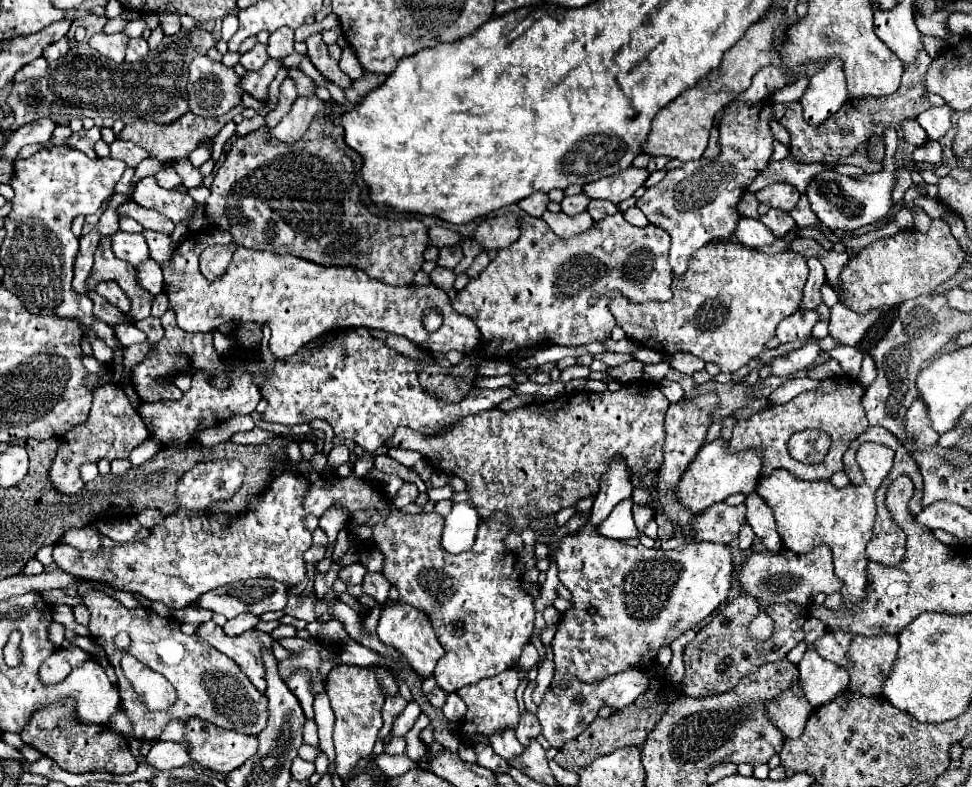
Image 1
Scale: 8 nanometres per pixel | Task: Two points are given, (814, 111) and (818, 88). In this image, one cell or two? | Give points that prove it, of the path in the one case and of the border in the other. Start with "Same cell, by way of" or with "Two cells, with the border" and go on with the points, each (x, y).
Same cell, by way of (823, 102)

